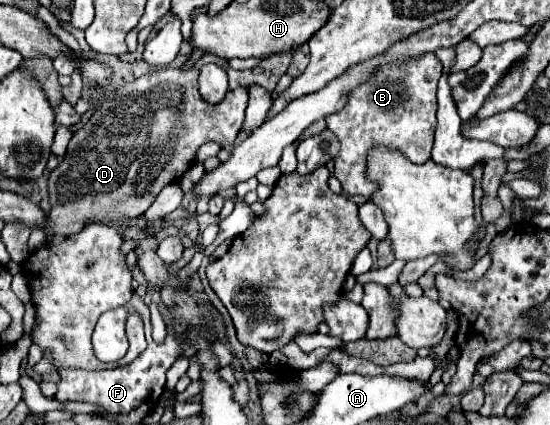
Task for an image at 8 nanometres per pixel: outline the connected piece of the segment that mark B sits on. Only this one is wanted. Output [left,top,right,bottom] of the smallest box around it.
[327,53,441,195]

